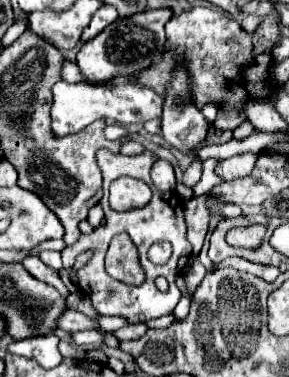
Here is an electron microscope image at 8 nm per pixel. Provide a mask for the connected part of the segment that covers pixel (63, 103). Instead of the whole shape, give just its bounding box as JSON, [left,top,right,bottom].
[50,76,162,136]

